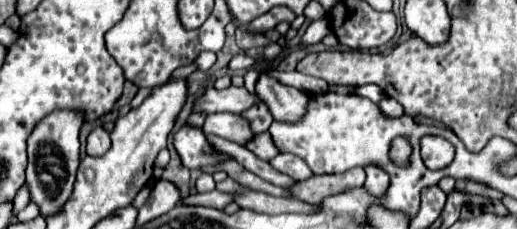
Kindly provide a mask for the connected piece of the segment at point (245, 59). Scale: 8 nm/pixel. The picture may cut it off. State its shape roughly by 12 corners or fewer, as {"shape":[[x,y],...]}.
{"shape":[[236,55],[228,69],[246,71],[256,61],[248,55]]}

